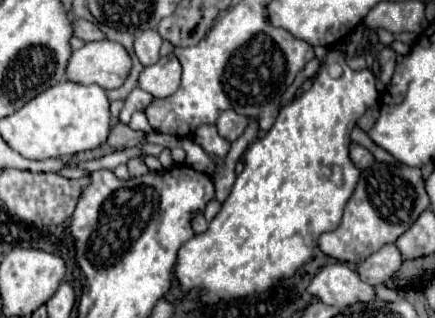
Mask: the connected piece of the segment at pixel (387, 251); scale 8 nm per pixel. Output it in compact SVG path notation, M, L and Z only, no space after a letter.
M394 243L380 247L368 259L358 265L358 275L368 285L378 285L388 281L402 265L402 255Z

